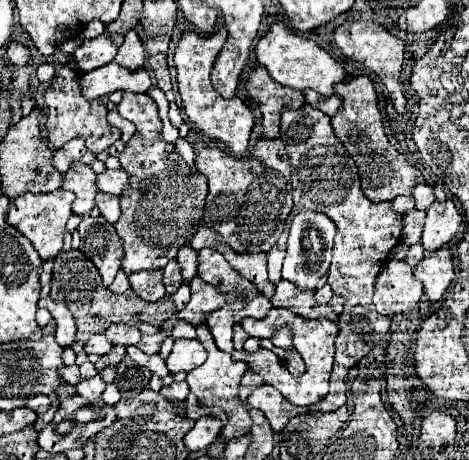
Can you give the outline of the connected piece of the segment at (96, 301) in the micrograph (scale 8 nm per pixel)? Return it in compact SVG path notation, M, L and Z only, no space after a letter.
M61 250L55 256L55 268L53 268L53 282L51 282L51 298L55 302L63 302L75 322L77 322L77 334L75 334L75 342L85 344L87 340L83 340L83 332L89 334L105 334L105 330L113 324L135 324L135 322L147 322L153 326L161 326L163 320L167 320L173 312L175 306L165 298L157 300L157 302L147 302L141 300L139 296L135 296L131 292L131 288L125 294L113 294L109 288L105 288L105 284L101 282L101 276L95 268L95 264L91 260L87 260L83 256L83 252L79 250Z

